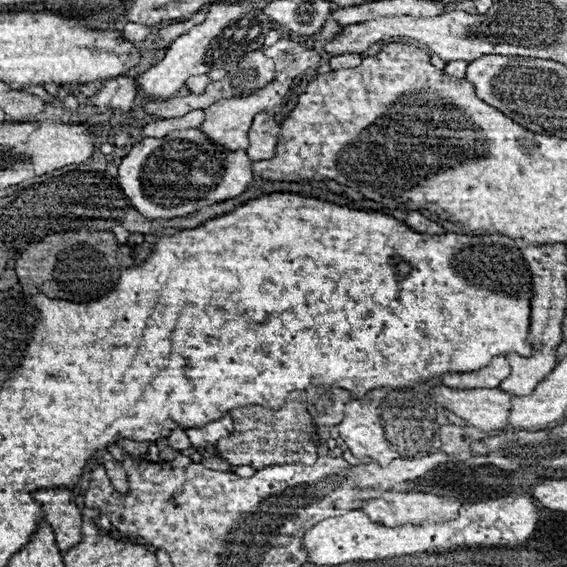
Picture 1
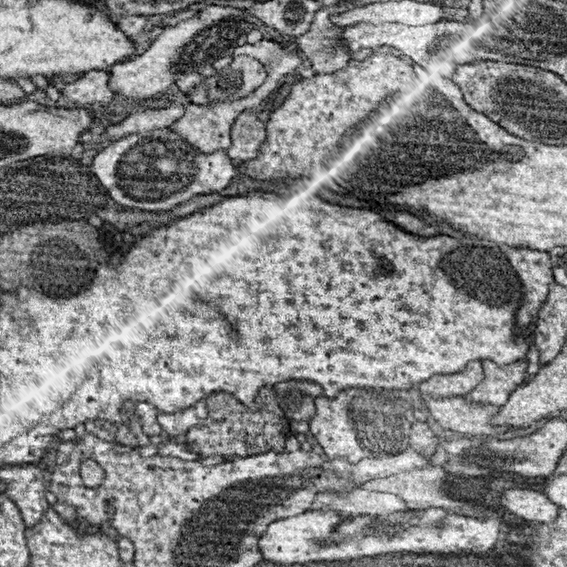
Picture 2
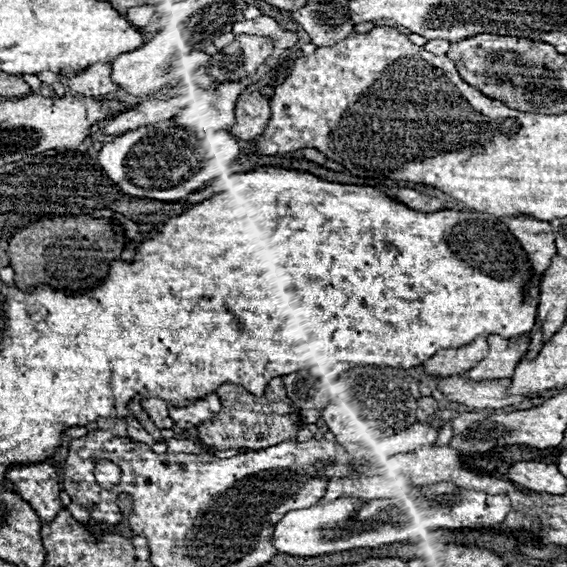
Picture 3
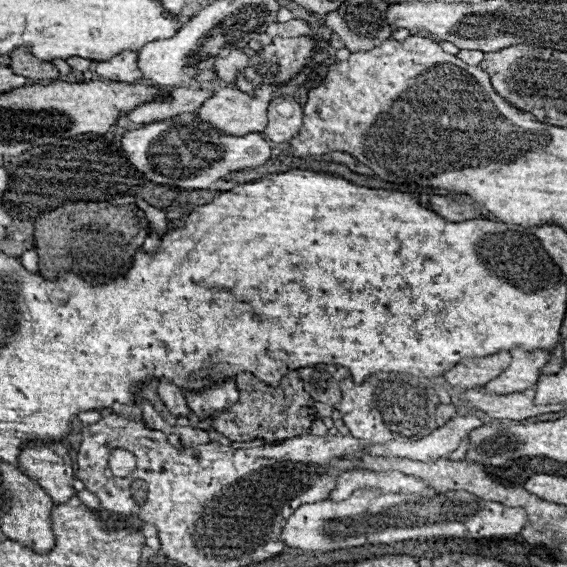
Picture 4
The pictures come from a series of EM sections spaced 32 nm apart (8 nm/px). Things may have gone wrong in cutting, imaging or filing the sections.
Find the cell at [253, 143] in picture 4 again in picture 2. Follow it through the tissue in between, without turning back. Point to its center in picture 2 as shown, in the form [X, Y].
[155, 171]

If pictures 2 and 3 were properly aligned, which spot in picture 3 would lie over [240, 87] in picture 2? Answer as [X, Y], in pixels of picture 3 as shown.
[242, 64]

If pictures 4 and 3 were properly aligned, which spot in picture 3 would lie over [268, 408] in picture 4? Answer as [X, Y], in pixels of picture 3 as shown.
[252, 416]

